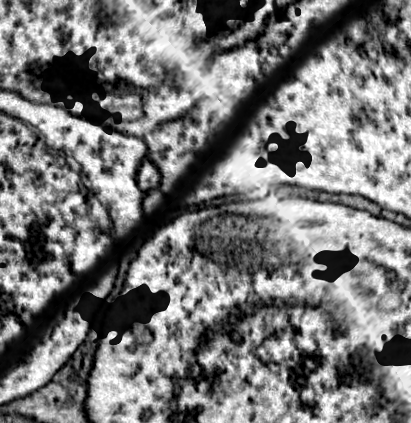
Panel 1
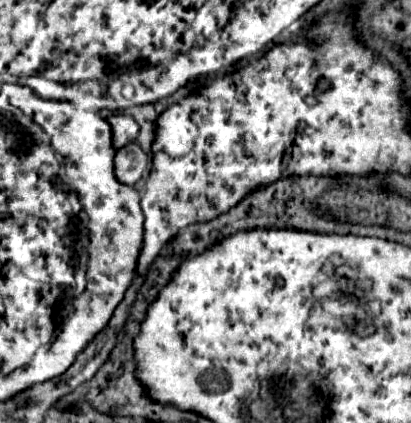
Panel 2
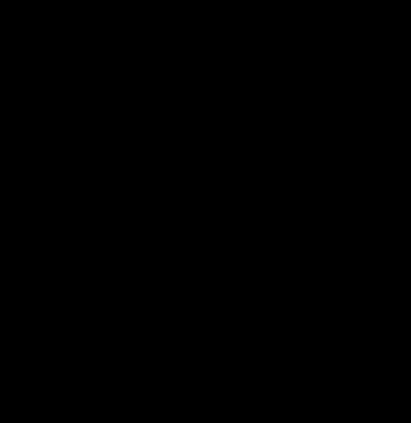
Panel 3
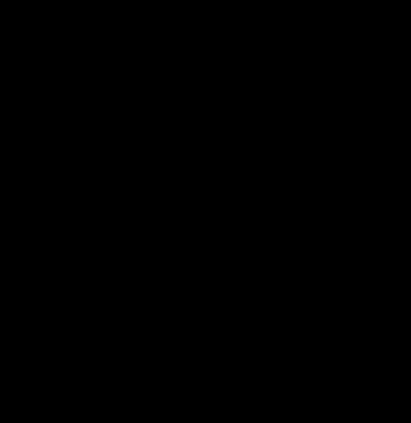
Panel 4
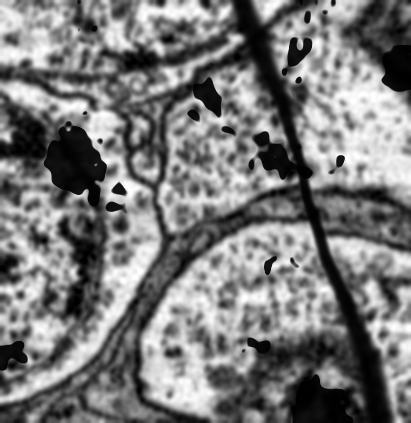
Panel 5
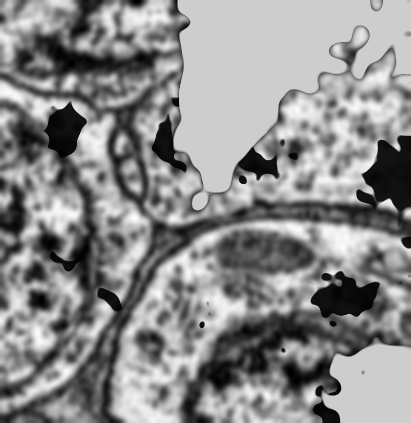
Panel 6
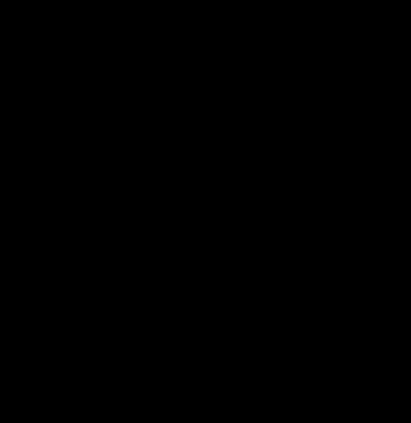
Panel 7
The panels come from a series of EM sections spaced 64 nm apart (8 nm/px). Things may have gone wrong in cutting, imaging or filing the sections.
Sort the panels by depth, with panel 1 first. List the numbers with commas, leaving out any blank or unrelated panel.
1, 6, 5, 2

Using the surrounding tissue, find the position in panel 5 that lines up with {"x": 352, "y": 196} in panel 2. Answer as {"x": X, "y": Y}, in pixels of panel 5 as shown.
{"x": 337, "y": 200}

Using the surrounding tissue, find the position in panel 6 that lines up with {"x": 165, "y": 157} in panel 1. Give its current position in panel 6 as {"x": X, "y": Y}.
{"x": 137, "y": 127}

